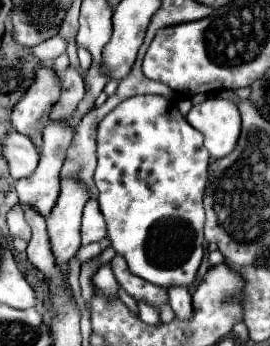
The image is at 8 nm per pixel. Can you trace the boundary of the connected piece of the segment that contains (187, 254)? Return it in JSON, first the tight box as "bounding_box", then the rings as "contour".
{"bounding_box":[95,94,209,286],"contour":[[[143,94],[143,96],[131,96],[125,102],[121,102],[111,114],[103,118],[97,130],[97,168],[95,168],[95,184],[99,190],[99,208],[107,222],[107,234],[111,240],[111,246],[119,256],[123,256],[129,264],[129,270],[137,274],[139,278],[153,282],[157,286],[191,286],[195,282],[195,274],[199,270],[199,264],[203,260],[203,224],[205,224],[205,210],[203,210],[203,192],[207,186],[207,166],[209,166],[209,154],[203,146],[203,134],[199,134],[177,110],[173,100],[167,100],[157,94]]]}

